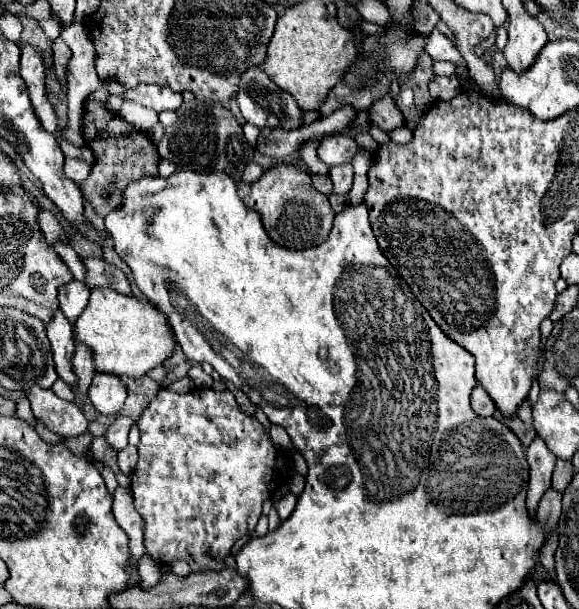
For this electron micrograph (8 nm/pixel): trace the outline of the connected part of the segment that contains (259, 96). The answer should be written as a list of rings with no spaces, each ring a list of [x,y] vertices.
[[[251,67],[243,73],[243,77],[239,81],[239,89],[235,93],[235,101],[241,109],[243,119],[257,125],[257,127],[281,125],[283,129],[297,129],[301,125],[303,111],[299,111],[299,107],[295,107],[295,99],[291,99],[291,95],[287,95],[283,89],[279,89],[265,75],[265,71],[261,67]]]

